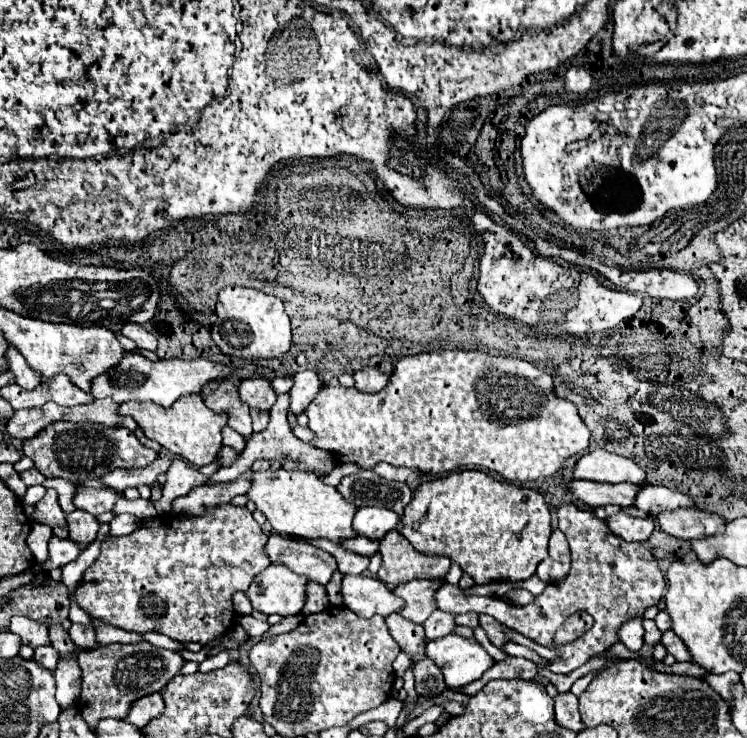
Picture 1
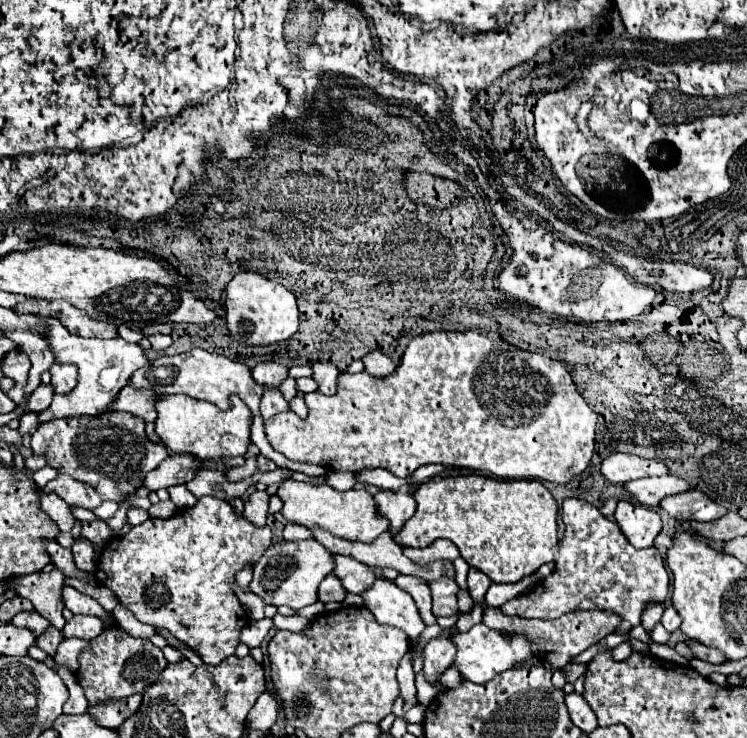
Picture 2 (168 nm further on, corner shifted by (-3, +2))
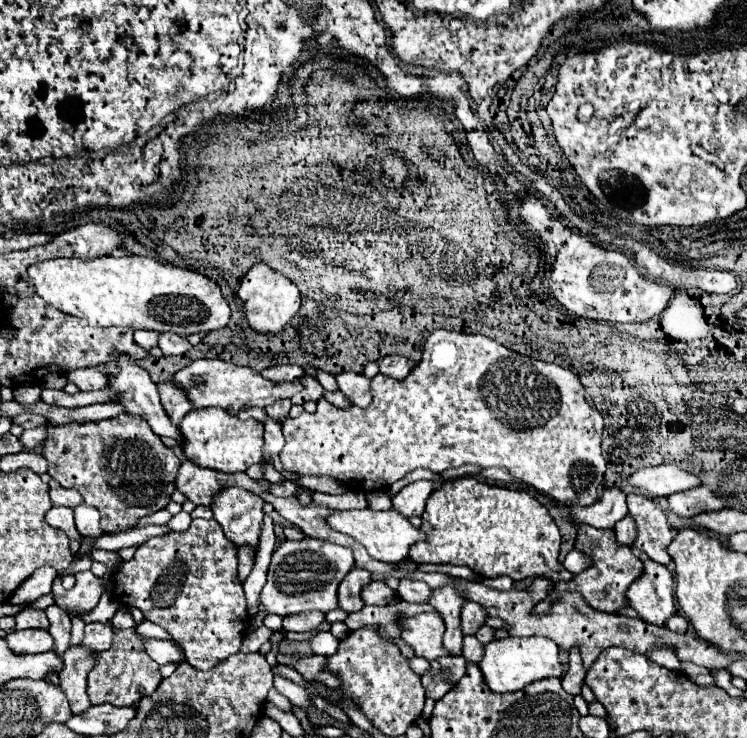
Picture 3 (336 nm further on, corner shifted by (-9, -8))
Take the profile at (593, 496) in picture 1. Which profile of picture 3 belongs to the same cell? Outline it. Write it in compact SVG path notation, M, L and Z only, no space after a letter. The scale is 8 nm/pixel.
M698 486L686 492L672 494L666 498L666 504L674 514L682 518L692 518L702 512L716 512L716 510L728 508L728 504L706 486Z

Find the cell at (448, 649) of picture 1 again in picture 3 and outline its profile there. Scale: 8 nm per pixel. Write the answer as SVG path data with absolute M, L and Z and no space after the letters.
M532 636L532 638L502 638L486 644L486 654L482 662L478 664L486 684L494 692L516 692L524 686L544 680L544 678L562 678L564 664L560 660L560 648L544 636Z

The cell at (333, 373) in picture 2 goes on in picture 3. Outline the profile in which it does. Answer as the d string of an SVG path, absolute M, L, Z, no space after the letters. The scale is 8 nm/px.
M344 372L336 376L340 392L344 392L356 406L368 406L372 402L370 394L370 378L358 372Z

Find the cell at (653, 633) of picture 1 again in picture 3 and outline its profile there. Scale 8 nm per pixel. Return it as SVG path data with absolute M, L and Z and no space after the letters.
M640 554L640 560L644 562L644 576L628 588L628 606L646 622L664 626L674 614L674 574L644 554Z

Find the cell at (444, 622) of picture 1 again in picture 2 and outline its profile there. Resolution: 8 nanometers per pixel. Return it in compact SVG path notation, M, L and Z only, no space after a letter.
M402 574L394 582L396 582L398 588L402 588L404 592L408 592L414 598L414 602L418 606L418 612L420 612L420 616L424 620L424 624L426 626L434 626L436 624L436 616L430 610L430 590L428 590L428 584L422 582L420 578L402 576Z

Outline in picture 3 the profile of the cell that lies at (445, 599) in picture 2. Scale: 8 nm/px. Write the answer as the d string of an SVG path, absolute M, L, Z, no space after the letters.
M466 602L462 608L462 632L464 634L476 634L476 628L484 624L484 618L488 616L486 608L476 602Z

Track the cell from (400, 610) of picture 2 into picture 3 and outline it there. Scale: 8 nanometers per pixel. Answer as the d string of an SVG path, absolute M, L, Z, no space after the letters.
M426 612L404 620L402 638L414 648L418 656L424 656L426 660L436 660L450 654L442 648L442 636L444 622L436 612Z

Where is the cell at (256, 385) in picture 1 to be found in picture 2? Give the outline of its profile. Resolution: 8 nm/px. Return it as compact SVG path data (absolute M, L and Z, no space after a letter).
M264 362L264 364L258 364L256 368L252 368L252 376L254 376L256 384L260 384L264 388L280 388L280 384L288 376L288 368L282 364L276 364L276 362Z

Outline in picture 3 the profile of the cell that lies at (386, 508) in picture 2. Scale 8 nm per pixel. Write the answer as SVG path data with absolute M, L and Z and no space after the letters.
M416 480L412 484L408 484L406 488L402 488L394 498L392 498L392 508L398 510L402 516L410 518L410 516L422 516L424 508L426 508L426 500L434 490L434 482L432 480Z

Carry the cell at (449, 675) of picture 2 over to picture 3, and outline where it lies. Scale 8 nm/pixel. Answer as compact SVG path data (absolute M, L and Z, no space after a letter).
M446 656L430 662L430 670L422 674L422 686L426 688L426 698L440 700L450 692L466 672L464 656Z

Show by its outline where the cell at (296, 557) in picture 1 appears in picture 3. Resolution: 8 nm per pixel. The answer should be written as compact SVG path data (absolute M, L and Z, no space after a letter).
M374 580L370 582L364 590L362 590L362 598L366 604L374 604L374 606L386 606L390 602L396 600L396 592L392 588L388 588L384 582Z

